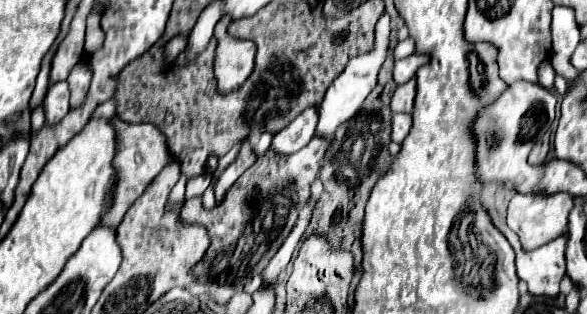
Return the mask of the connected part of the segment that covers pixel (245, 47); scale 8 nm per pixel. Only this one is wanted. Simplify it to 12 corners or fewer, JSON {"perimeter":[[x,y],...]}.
{"perimeter":[[229,18],[216,24],[215,78],[221,92],[253,72],[255,44],[229,36]]}

